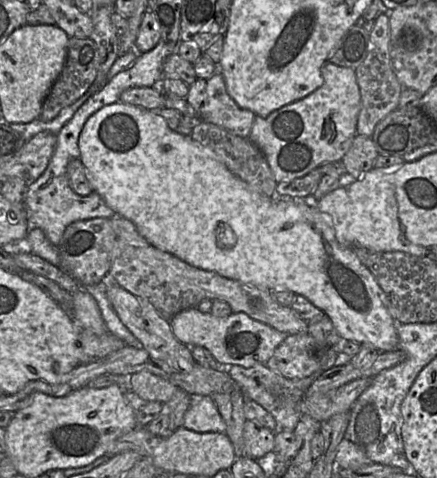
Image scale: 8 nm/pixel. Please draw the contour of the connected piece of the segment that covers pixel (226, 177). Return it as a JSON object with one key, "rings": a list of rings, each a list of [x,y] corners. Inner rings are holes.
{"rings":[[[123,102],[106,105],[92,114],[83,126],[78,146],[80,159],[94,192],[98,193],[117,215],[134,223],[140,235],[152,246],[171,253],[194,267],[216,272],[221,276],[238,280],[247,285],[270,290],[290,290],[296,295],[302,295],[329,316],[337,333],[346,340],[357,342],[360,345],[372,345],[380,352],[399,349],[395,320],[388,309],[386,296],[375,277],[351,248],[344,247],[338,242],[331,216],[307,204],[304,198],[291,196],[272,198],[251,190],[242,179],[229,171],[223,163],[213,158],[208,150],[194,142],[190,137],[171,130],[163,117],[155,114],[152,110]]]}

